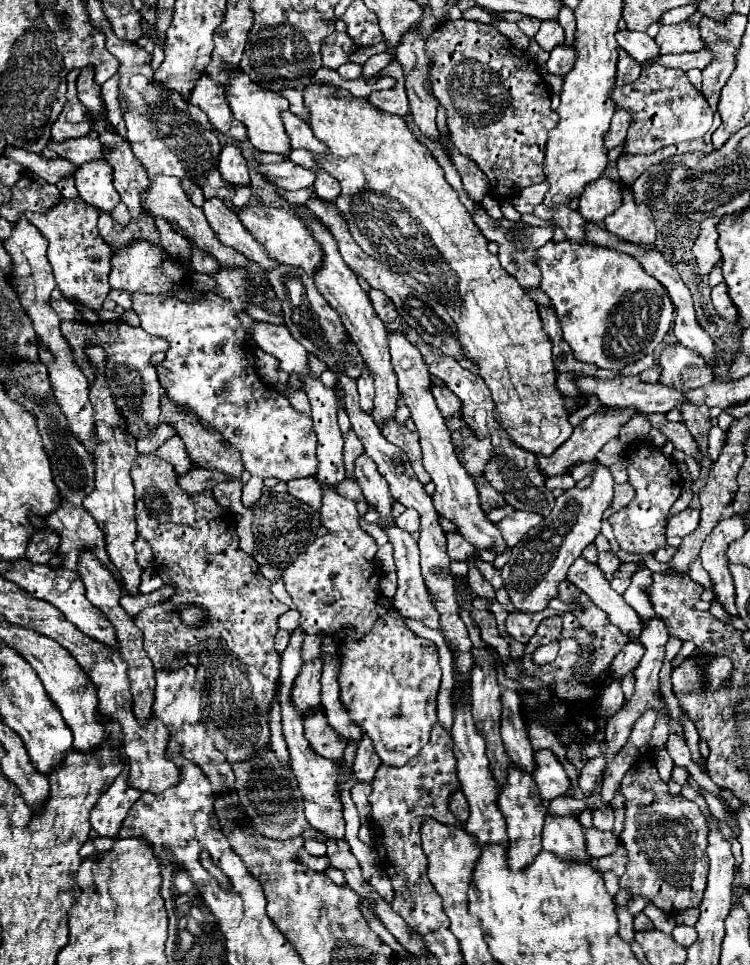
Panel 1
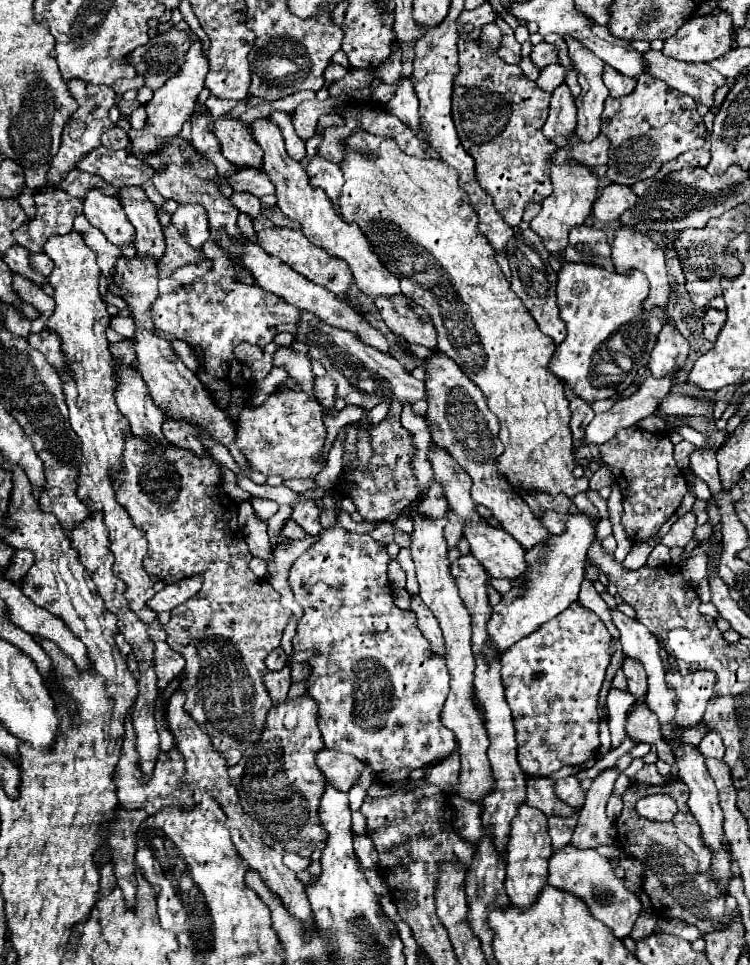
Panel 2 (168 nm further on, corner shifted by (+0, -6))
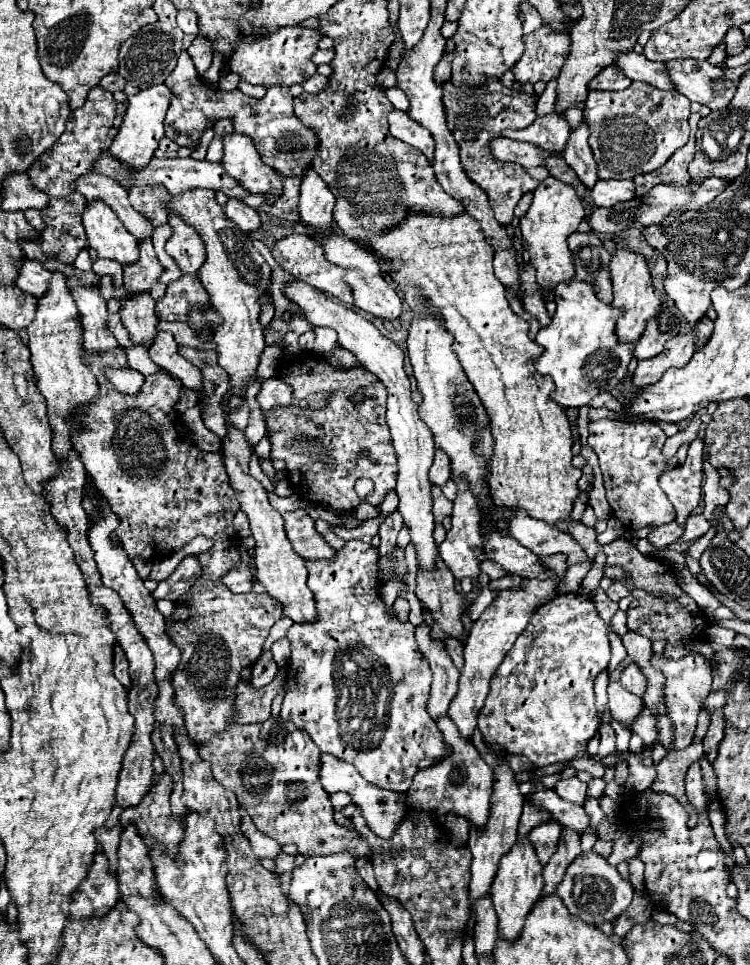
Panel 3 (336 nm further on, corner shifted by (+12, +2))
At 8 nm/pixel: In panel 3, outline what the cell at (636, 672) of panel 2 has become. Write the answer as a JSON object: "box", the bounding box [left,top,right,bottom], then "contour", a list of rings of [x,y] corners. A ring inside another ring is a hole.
{"box":[619,663,645,695],"contour":[[[629,663],[629,665],[625,665],[623,667],[623,671],[621,671],[621,677],[619,677],[619,683],[627,689],[627,691],[631,691],[633,695],[643,695],[643,691],[645,691],[645,677],[643,677],[643,673],[639,671],[639,667],[635,665],[635,663]]]}

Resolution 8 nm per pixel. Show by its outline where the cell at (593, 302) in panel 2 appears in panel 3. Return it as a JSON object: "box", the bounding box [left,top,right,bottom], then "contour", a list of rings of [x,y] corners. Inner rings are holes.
{"box":[533,277,633,407],"contour":[[[573,277],[569,283],[557,285],[555,287],[555,315],[553,321],[539,329],[535,341],[543,347],[541,357],[533,363],[535,369],[541,375],[549,375],[555,383],[555,395],[553,399],[561,405],[561,407],[583,407],[587,405],[595,395],[603,393],[603,391],[611,391],[617,383],[621,383],[627,377],[627,365],[633,357],[633,345],[631,343],[623,343],[619,341],[617,333],[615,333],[615,325],[619,319],[619,309],[615,309],[615,305],[605,303],[597,297],[597,291],[593,285],[589,285],[587,281],[579,281],[577,277]]]}

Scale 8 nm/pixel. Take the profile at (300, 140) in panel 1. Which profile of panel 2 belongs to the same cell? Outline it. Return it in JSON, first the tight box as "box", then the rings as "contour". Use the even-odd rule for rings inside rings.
{"box":[307,157,343,203],"contour":[[[313,157],[307,165],[307,175],[311,179],[311,185],[313,187],[319,187],[327,193],[327,197],[337,203],[339,195],[341,195],[341,189],[343,189],[343,173],[341,169],[335,165],[335,163],[329,163],[321,157]]]}

